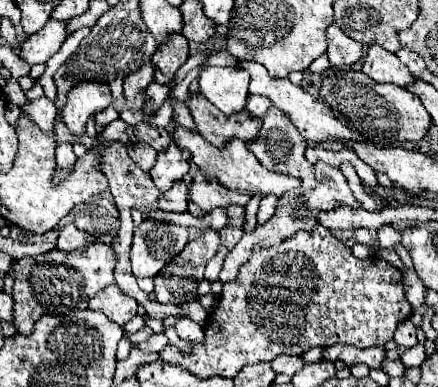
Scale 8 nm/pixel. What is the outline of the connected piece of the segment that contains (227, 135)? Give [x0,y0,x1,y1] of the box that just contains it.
[187,96,263,148]

